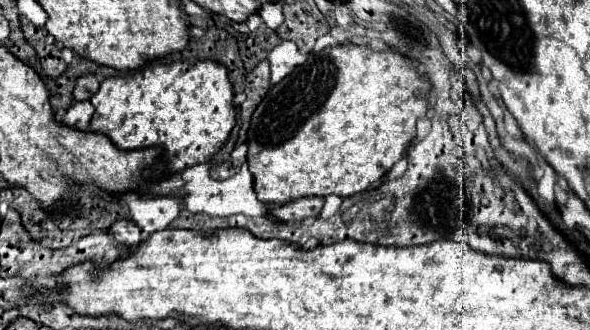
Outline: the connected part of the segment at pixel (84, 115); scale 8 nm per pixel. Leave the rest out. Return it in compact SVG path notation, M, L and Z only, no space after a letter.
M73 102L63 116L63 124L79 130L89 130L89 122L95 108L91 102Z

